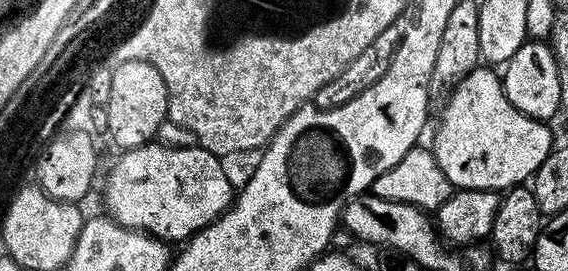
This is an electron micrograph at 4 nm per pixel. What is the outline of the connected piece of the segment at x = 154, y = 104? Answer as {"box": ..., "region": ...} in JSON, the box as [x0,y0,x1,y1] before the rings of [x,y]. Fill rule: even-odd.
{"box":[105,61,167,151],"region":[[[125,61],[111,67],[112,85],[105,112],[107,112],[107,131],[113,142],[123,151],[145,146],[158,136],[167,118],[167,90],[161,73],[149,65],[149,61]]]}

